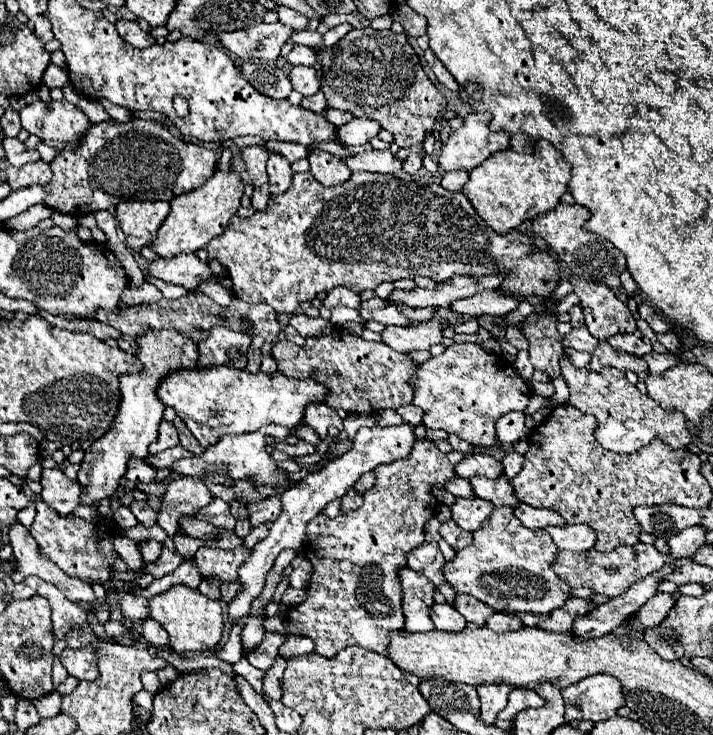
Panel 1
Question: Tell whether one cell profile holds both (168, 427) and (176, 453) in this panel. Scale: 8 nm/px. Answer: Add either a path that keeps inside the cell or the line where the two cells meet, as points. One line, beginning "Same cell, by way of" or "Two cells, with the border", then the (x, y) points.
Two cells, with the border (149, 453), (157, 454), (163, 452), (164, 450), (167, 450), (168, 448), (178, 446)

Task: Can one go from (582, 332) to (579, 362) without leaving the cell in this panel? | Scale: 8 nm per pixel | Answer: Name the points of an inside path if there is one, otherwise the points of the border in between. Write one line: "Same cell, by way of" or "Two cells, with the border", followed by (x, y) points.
Two cells, with the border (566, 349), (570, 347), (578, 351), (591, 353)

